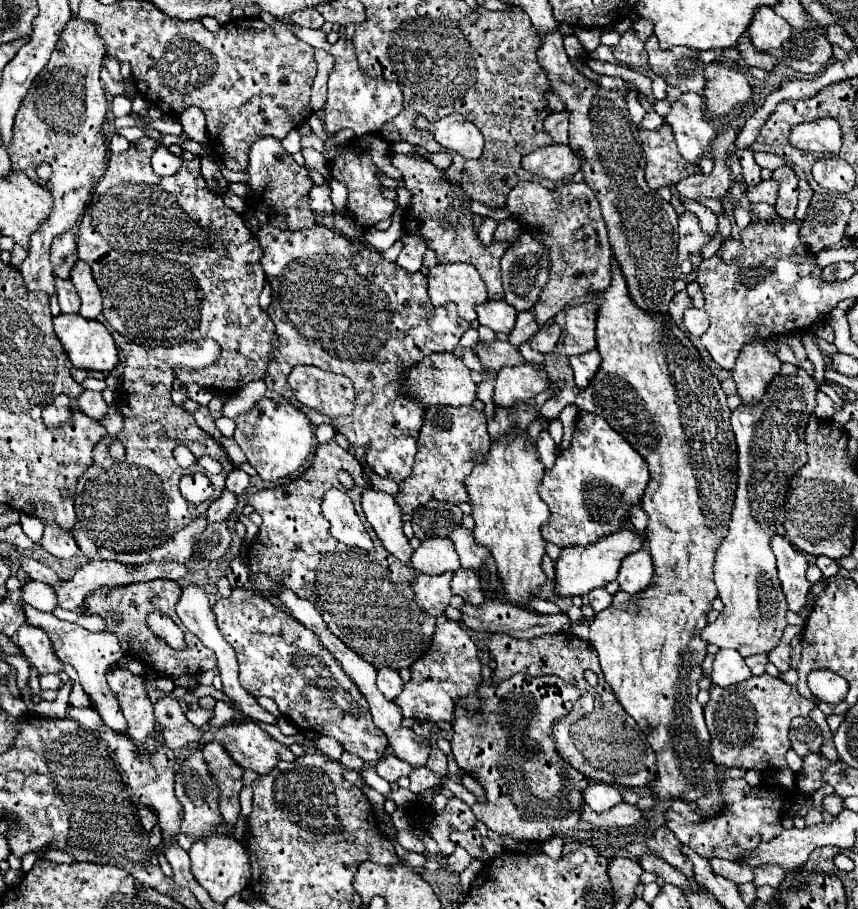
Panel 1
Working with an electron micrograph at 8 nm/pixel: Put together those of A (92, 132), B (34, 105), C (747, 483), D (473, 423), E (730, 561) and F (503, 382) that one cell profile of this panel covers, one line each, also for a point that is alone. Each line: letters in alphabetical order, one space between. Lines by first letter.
A B
C E
D
F

